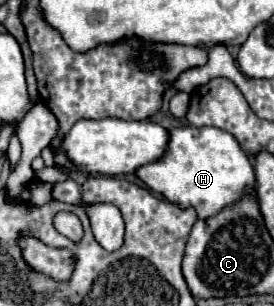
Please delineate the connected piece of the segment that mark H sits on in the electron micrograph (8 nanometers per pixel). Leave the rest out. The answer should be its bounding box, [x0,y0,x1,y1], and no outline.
[138,126,256,220]

